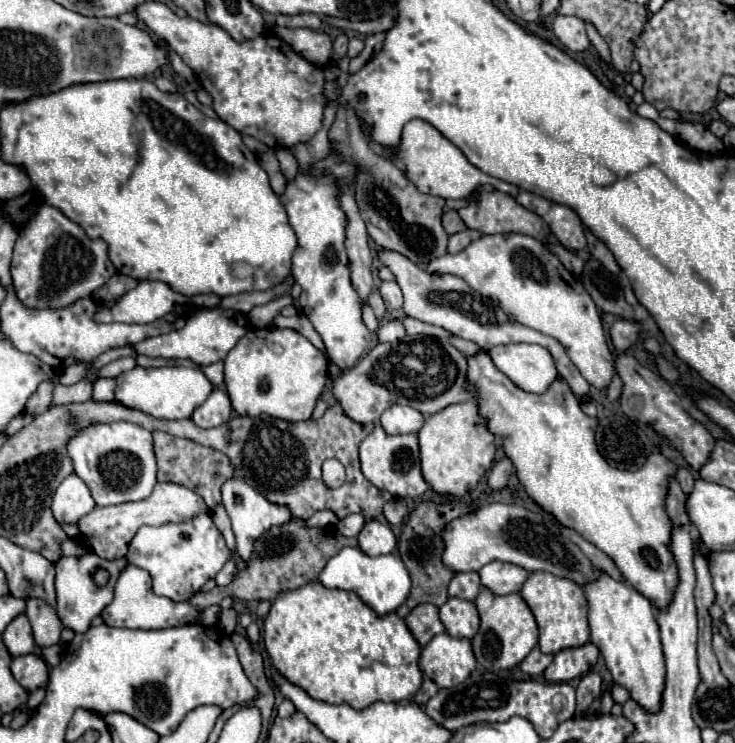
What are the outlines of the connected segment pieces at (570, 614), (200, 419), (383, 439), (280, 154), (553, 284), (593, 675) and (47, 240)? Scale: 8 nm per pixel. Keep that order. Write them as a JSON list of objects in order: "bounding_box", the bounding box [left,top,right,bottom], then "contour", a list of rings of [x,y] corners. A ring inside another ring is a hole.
[{"bounding_box":[520,573,590,653],"contour":[[[532,573],[524,583],[520,595],[532,609],[538,629],[540,641],[538,647],[542,653],[558,653],[570,647],[582,647],[590,641],[590,627],[588,627],[588,601],[584,589],[574,581],[556,577],[552,573]]]},{"bounding_box":[192,389,232,429],"contour":[[[214,389],[210,397],[194,411],[192,421],[202,429],[210,429],[226,423],[230,419],[230,413],[232,413],[232,405],[226,391]]]},{"bounding_box":[360,423,428,499],"contour":[[[376,423],[374,431],[360,445],[360,463],[362,463],[364,477],[372,485],[376,485],[378,489],[384,489],[400,499],[420,497],[428,489],[428,483],[424,481],[422,469],[420,469],[420,451],[418,451],[418,435],[416,433],[388,435],[380,427],[380,423]]]},{"bounding_box":[276,147,298,181],"contour":[[[278,147],[276,149],[276,157],[280,161],[280,169],[282,169],[284,177],[290,181],[298,173],[298,161],[296,161],[296,157],[286,147]]]},{"bounding_box":[426,233,616,389],"contour":[[[520,233],[482,235],[478,241],[472,241],[464,253],[432,259],[426,271],[462,277],[480,295],[496,301],[510,319],[516,319],[516,323],[556,337],[582,377],[596,389],[608,389],[616,371],[600,313],[582,283],[576,281],[560,259],[534,237]]]},{"bounding_box":[574,671,602,719],"contour":[[[590,671],[582,677],[580,685],[576,687],[576,713],[574,713],[576,719],[582,717],[586,713],[586,709],[590,707],[590,703],[600,695],[600,691],[602,691],[600,683],[602,683],[602,679],[596,671]]]},{"bounding_box":[12,205,116,309],"contour":[[[40,205],[18,233],[12,277],[20,301],[32,309],[58,309],[90,297],[92,291],[102,287],[114,273],[116,269],[108,261],[108,247],[104,241],[88,239],[82,227],[64,217],[56,207]]]}]

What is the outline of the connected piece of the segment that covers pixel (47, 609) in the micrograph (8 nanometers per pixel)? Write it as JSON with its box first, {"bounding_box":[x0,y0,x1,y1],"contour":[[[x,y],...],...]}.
{"bounding_box":[26,599,62,647],"contour":[[[28,599],[26,601],[26,617],[30,619],[36,645],[50,647],[60,641],[62,623],[56,615],[56,609],[52,609],[46,601]]]}

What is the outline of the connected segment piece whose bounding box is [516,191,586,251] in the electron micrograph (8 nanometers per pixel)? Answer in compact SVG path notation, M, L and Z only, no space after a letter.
M520 191L516 201L526 207L528 211L538 213L552 229L556 239L572 251L580 251L586 247L586 237L584 237L584 227L580 217L566 205L556 205L544 197L536 197L530 191Z

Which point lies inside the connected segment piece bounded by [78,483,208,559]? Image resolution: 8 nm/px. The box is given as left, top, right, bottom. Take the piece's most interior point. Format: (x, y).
(108, 530)

